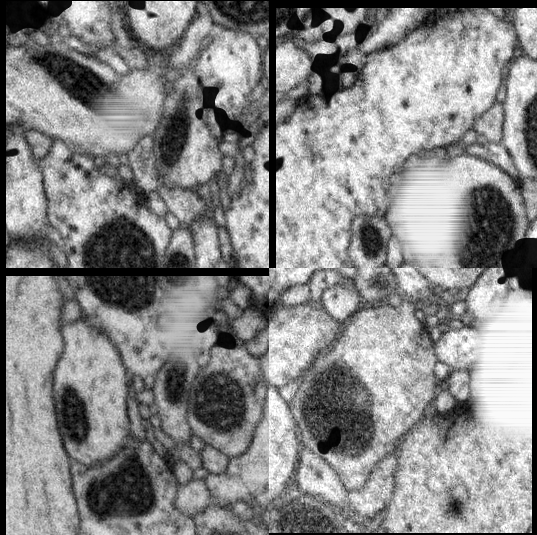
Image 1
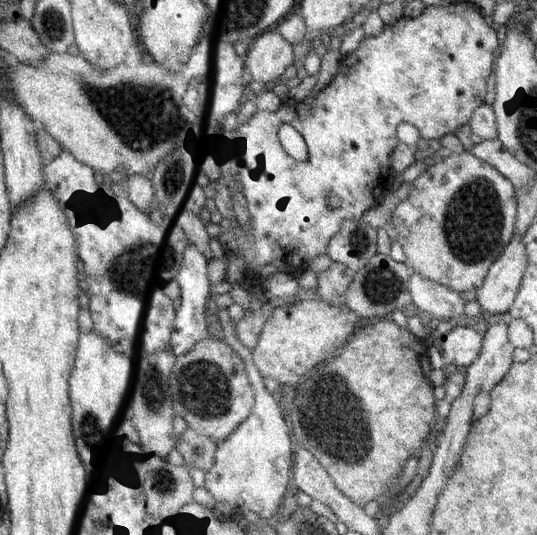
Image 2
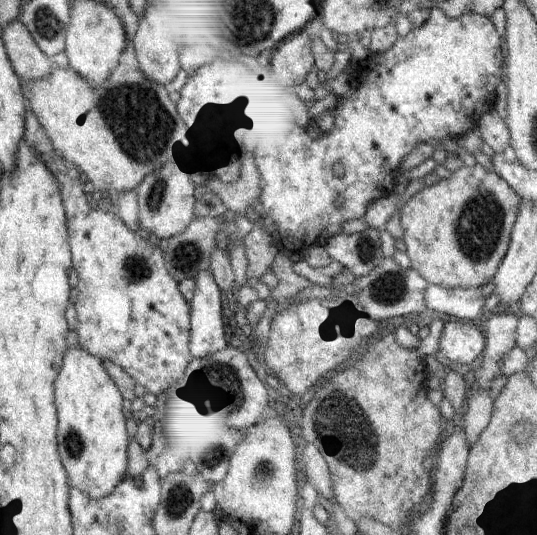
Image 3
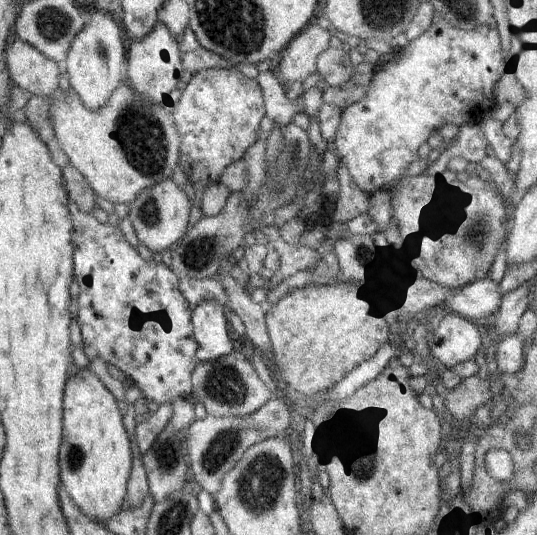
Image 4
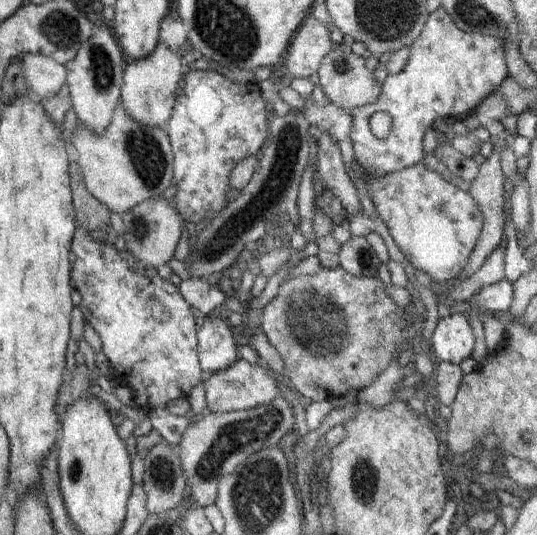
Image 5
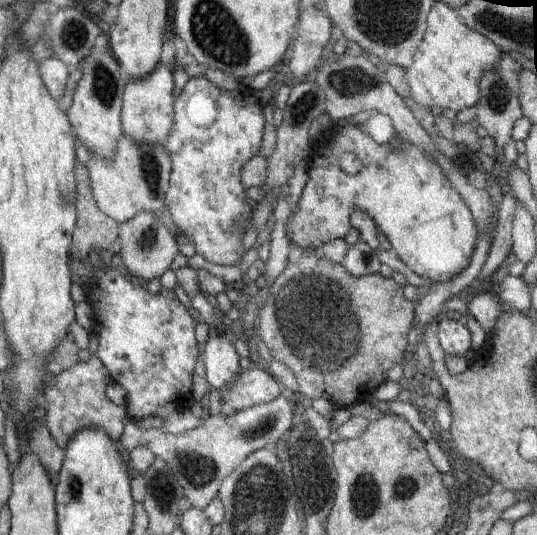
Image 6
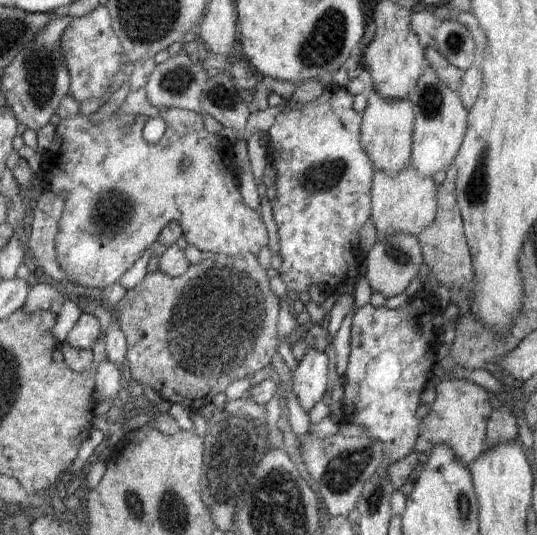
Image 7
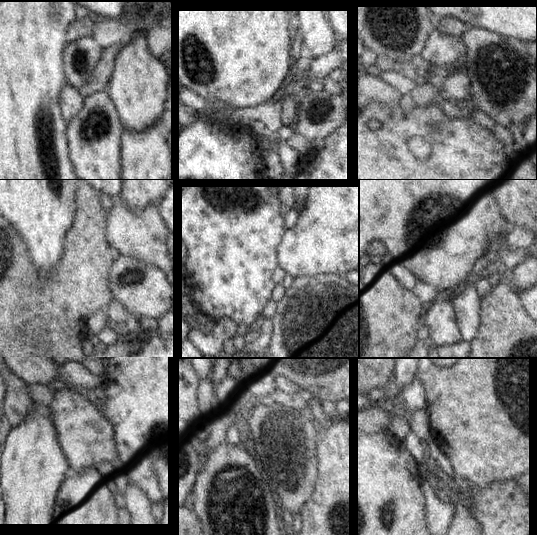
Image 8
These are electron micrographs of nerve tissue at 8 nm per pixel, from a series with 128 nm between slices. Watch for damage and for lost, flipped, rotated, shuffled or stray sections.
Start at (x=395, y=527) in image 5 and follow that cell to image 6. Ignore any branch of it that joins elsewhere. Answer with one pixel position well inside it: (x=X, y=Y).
(x=390, y=502)

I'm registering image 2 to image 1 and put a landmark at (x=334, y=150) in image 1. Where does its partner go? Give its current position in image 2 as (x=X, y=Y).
(x=315, y=141)

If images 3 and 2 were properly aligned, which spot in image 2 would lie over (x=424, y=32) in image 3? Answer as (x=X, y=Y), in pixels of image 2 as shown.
(x=414, y=30)

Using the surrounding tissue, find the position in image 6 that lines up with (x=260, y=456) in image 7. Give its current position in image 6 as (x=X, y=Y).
(x=276, y=456)

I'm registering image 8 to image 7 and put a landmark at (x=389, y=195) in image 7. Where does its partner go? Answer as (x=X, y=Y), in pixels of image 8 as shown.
(x=146, y=202)

